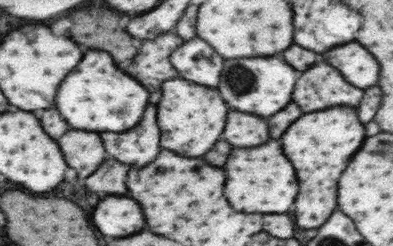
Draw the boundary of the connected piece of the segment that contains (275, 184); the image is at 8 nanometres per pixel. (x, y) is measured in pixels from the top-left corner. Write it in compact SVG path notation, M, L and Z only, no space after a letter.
M266 142L252 148L236 148L230 152L226 164L226 200L238 208L238 212L262 212L282 214L286 212L298 192L294 168L282 156L278 142Z

